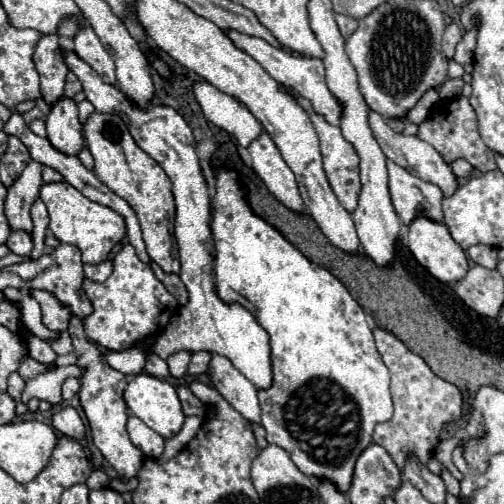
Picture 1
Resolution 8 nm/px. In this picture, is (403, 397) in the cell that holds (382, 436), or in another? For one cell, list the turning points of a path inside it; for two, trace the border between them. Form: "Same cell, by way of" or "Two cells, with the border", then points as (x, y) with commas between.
Same cell, by way of (390, 430)

